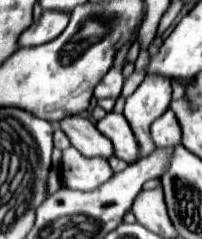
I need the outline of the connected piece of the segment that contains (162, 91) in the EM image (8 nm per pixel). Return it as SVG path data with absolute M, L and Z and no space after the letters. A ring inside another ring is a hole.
M146 74L144 82L136 88L136 92L126 98L124 116L140 142L138 158L142 158L142 150L156 150L150 138L150 126L168 110L170 100L172 100L170 80L162 78L160 74L156 76Z

